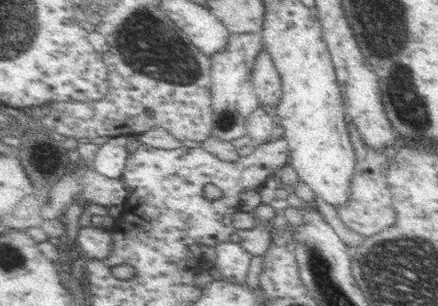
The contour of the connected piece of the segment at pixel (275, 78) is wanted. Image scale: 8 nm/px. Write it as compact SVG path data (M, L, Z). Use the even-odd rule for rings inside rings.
M261 50L256 56L251 81L258 95L264 98L264 104L273 103L281 94L281 78L268 51Z

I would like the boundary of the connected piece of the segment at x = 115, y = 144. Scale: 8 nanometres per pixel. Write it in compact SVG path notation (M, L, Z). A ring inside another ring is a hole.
M126 135L110 137L108 142L100 146L89 167L94 168L96 172L99 172L106 178L116 180L116 178L123 177L130 153L129 140L130 137Z

